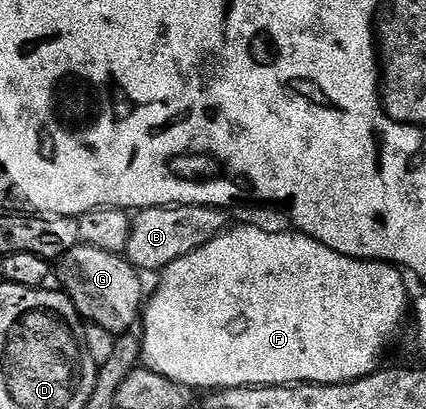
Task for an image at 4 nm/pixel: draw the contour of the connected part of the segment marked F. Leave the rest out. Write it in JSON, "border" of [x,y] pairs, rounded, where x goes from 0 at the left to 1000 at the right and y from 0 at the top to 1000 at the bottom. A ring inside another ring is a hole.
{"border":[[[561,550],[535,555],[523,567],[507,575],[491,594],[481,594],[481,604],[462,604],[444,623],[434,623],[425,633],[415,633],[392,658],[380,660],[378,675],[371,680],[373,709],[364,719],[352,719],[350,733],[343,738],[336,765],[336,883],[343,900],[369,907],[369,917],[387,917],[408,932],[420,929],[427,941],[446,941],[460,956],[474,951],[495,951],[493,956],[512,956],[516,951],[556,951],[563,941],[681,941],[685,936],[718,936],[723,941],[805,941],[812,932],[836,932],[850,922],[862,922],[869,912],[883,910],[892,900],[890,880],[899,873],[899,861],[918,844],[918,831],[937,814],[937,802],[946,795],[946,782],[960,775],[960,726],[955,736],[955,697],[946,689],[948,670],[939,665],[930,650],[904,638],[854,638],[840,628],[812,628],[791,614],[782,614],[772,604],[763,604],[763,594],[754,594],[744,584],[735,584],[721,570],[700,565],[681,565],[683,570],[634,570],[627,560],[606,560],[599,550]]]}

